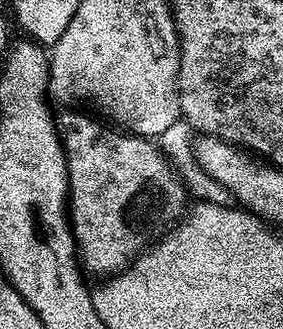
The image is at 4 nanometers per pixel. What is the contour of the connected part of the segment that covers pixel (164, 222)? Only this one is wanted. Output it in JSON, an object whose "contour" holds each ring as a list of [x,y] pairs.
{"contour":[[[77,112],[81,113],[65,113],[59,117],[65,161],[69,165],[71,228],[77,239],[77,252],[84,272],[94,273],[97,279],[108,279],[128,269],[154,239],[160,238],[170,226],[181,220],[187,209],[187,190],[156,140],[130,135],[108,124],[100,125],[96,116],[88,117],[85,114],[88,112]]]}

